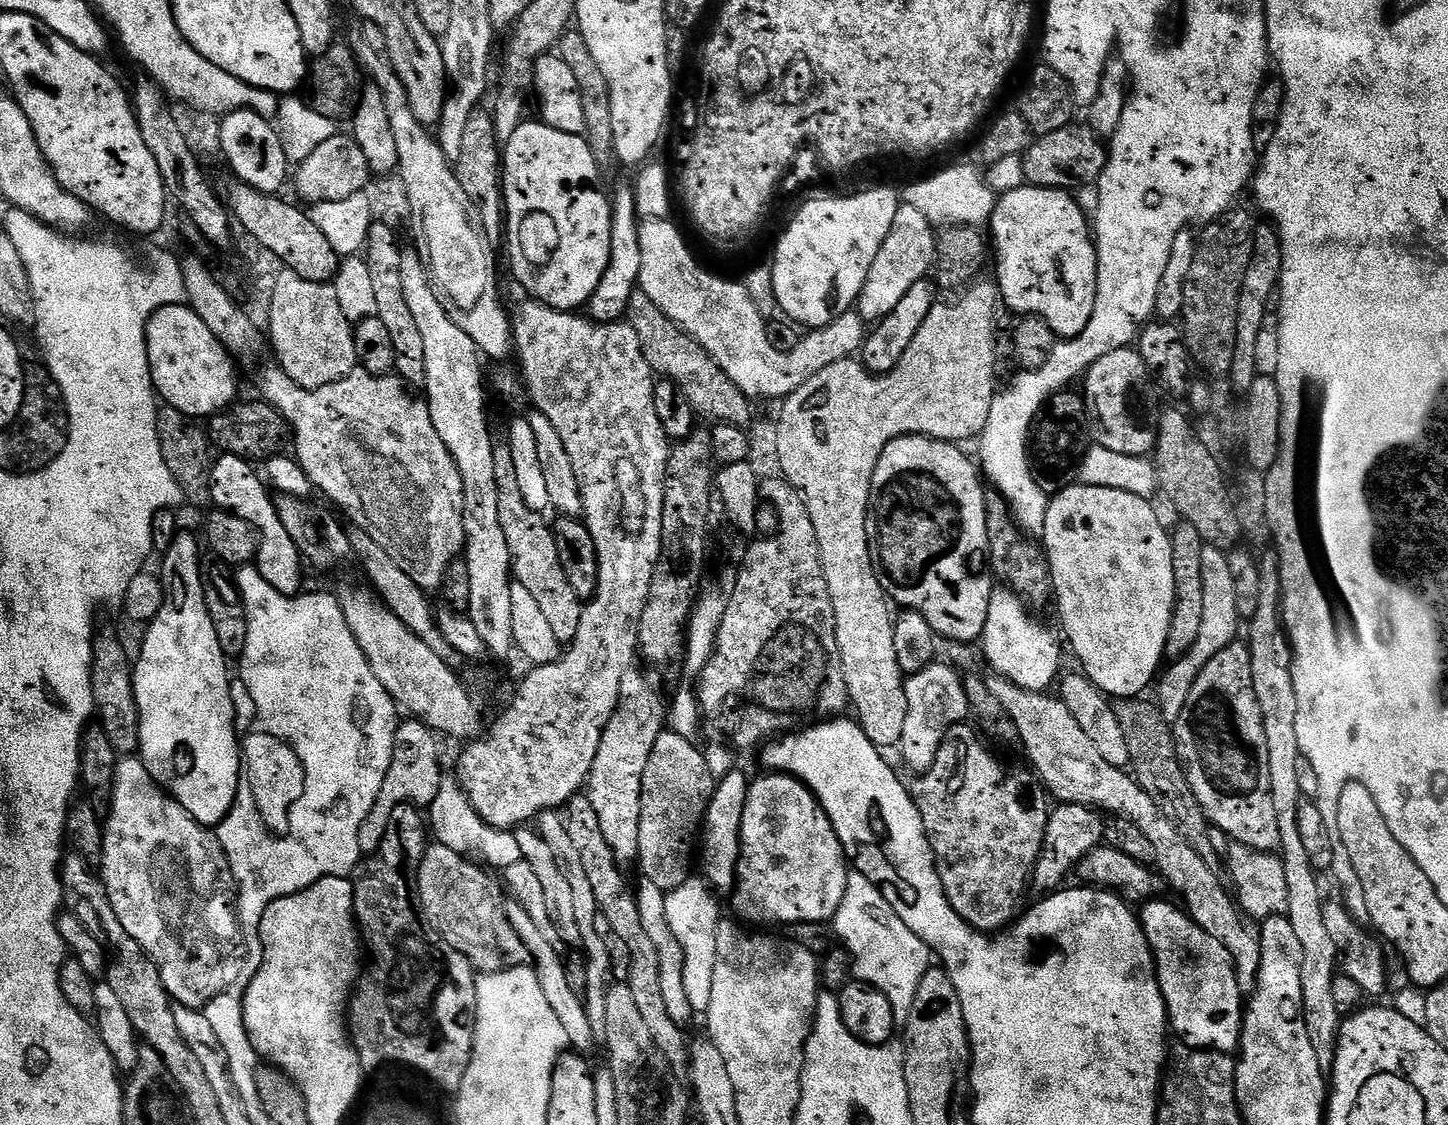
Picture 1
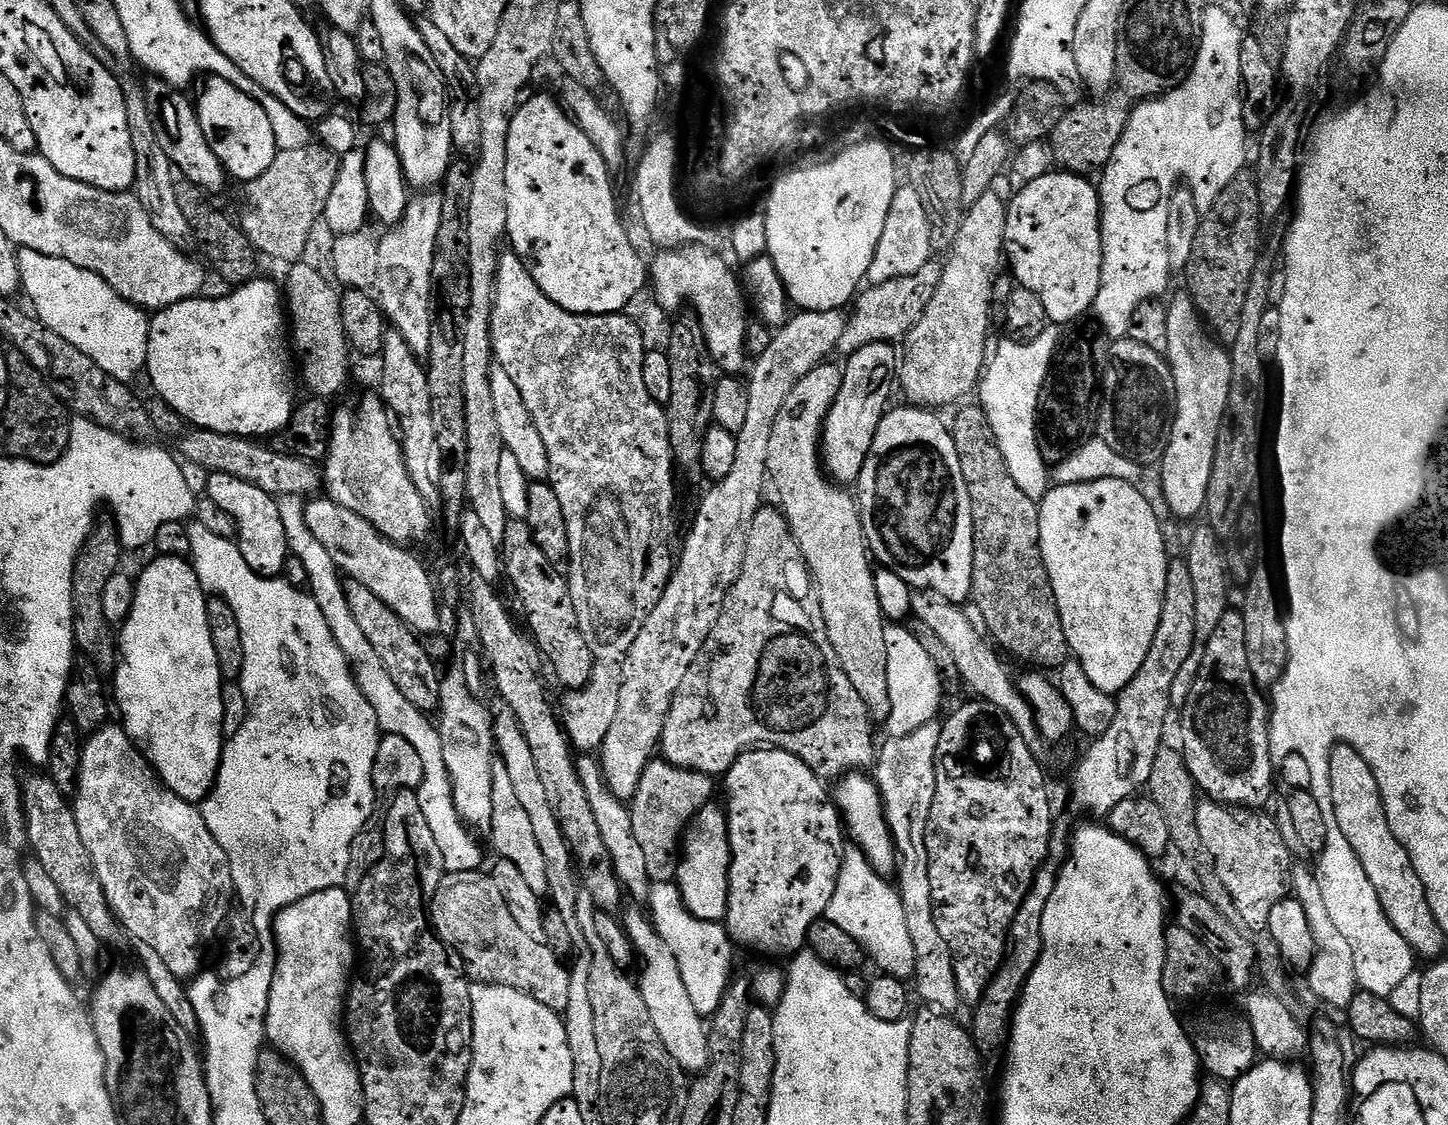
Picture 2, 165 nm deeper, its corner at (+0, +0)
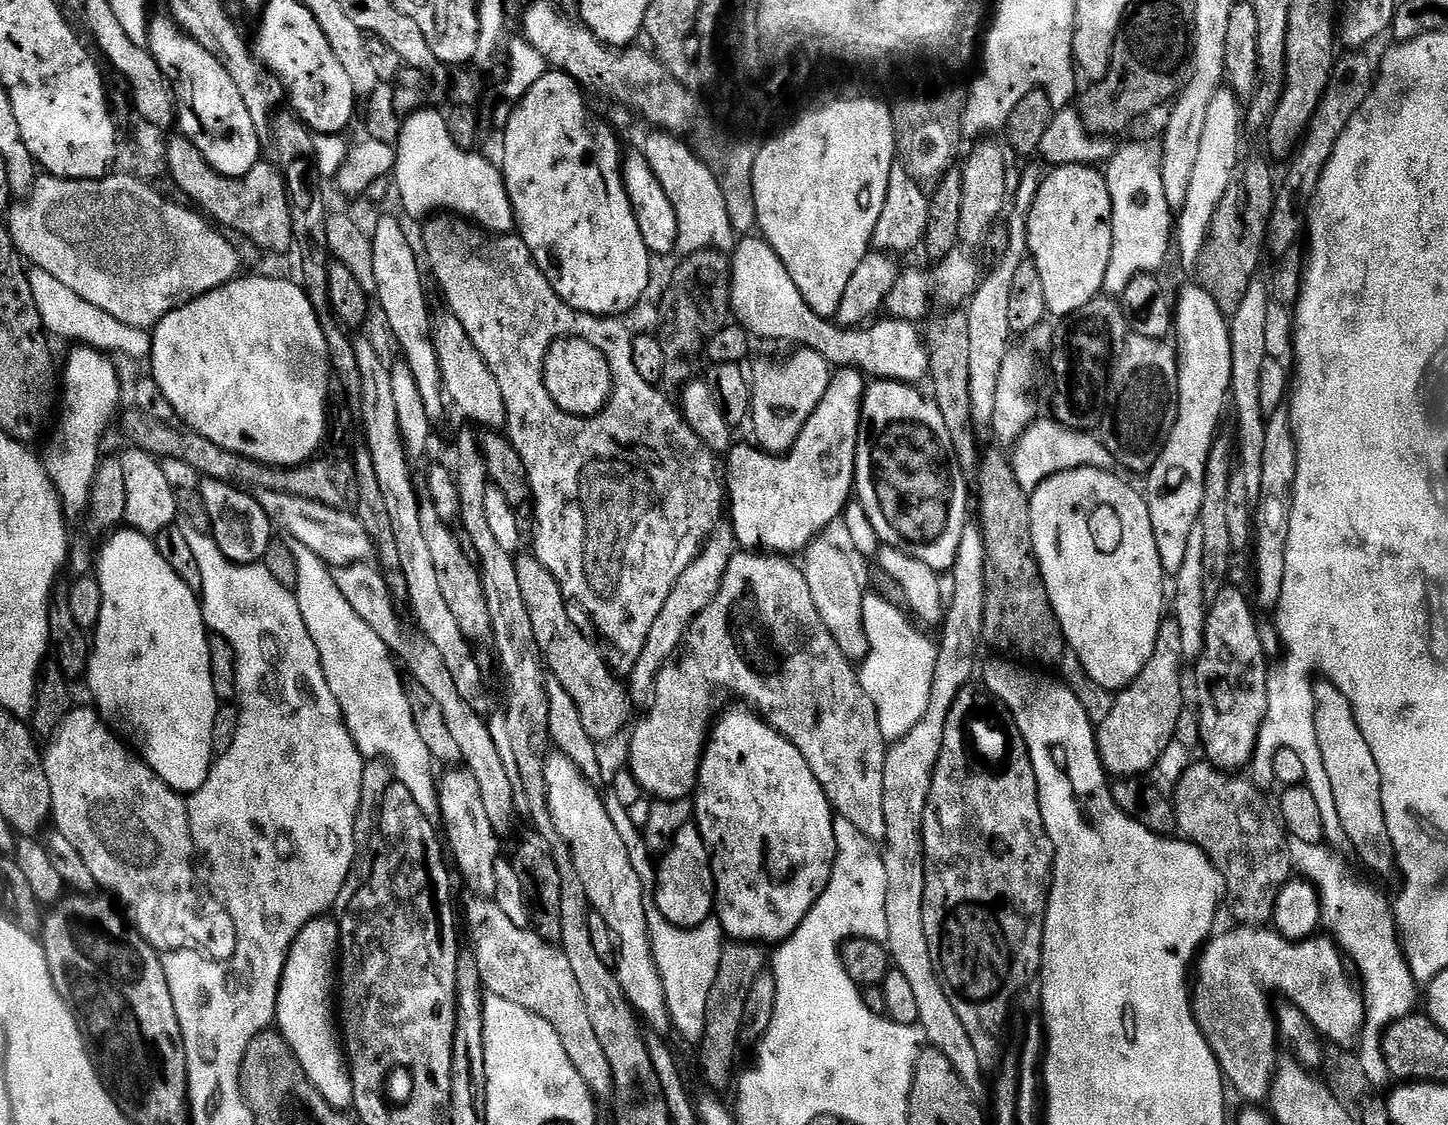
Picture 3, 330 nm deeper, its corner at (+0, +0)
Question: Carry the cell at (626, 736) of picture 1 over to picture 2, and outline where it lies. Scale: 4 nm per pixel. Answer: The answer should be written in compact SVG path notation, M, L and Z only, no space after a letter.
M826 310L825 312L805 312L797 311L795 315L784 321L775 329L770 347L761 354L755 357L752 368L752 377L747 377L746 383L749 390L750 403L747 409L747 419L740 432L736 433L736 441L738 442L738 450L736 452L734 467L731 468L730 474L726 474L726 478L715 481L711 485L712 489L704 496L704 501L700 504L700 509L696 512L696 517L692 520L692 529L688 532L688 537L684 540L684 549L679 549L678 559L675 561L672 577L668 580L666 590L662 594L662 598L658 602L658 606L654 606L654 610L650 610L650 618L646 618L646 626L642 626L642 634L638 634L638 638L634 638L634 646L630 646L630 650L626 654L626 662L624 663L624 677L622 678L622 694L618 694L618 714L614 714L614 722L610 725L610 730L606 734L604 744L598 750L598 759L606 782L610 786L612 793L618 799L625 802L631 801L632 796L638 790L638 782L642 782L642 774L646 770L646 766L657 755L660 746L660 735L666 726L666 714L670 714L670 706L674 702L674 694L678 690L678 686L682 686L682 678L686 678L686 670L690 670L690 666L694 662L694 658L698 658L698 654L702 650L702 646L706 642L706 638L714 630L714 626L718 622L718 618L722 614L722 606L724 599L728 597L728 592L732 588L732 584L742 570L742 562L746 558L746 542L750 538L750 526L754 522L754 514L758 514L758 510L765 503L764 500L764 484L766 488L766 477L768 476L768 459L770 458L770 434L774 434L774 422L778 422L778 414L782 414L782 406L786 406L786 398L790 398L790 394L794 394L794 386L798 386L798 382L802 378L806 378L806 374L810 374L810 370L814 370L819 364L825 363L829 359L831 352L835 353L840 347L840 339L848 325L848 316L841 310Z

